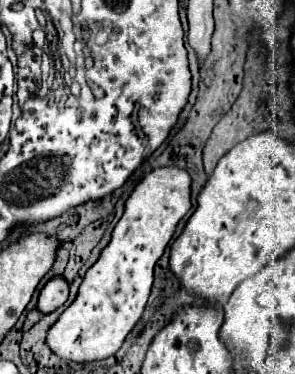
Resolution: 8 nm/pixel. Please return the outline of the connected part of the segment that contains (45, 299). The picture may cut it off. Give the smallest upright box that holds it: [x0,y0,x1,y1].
[36,276,68,314]

